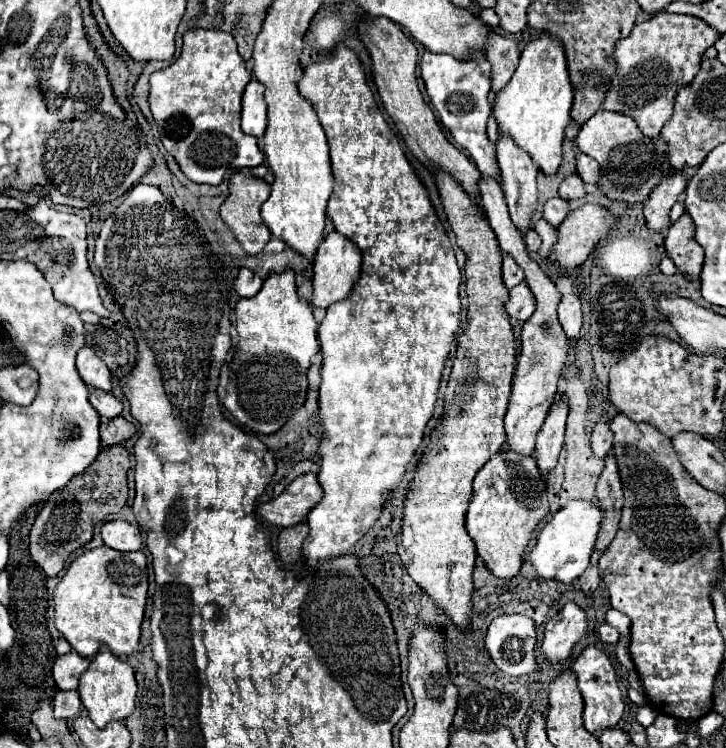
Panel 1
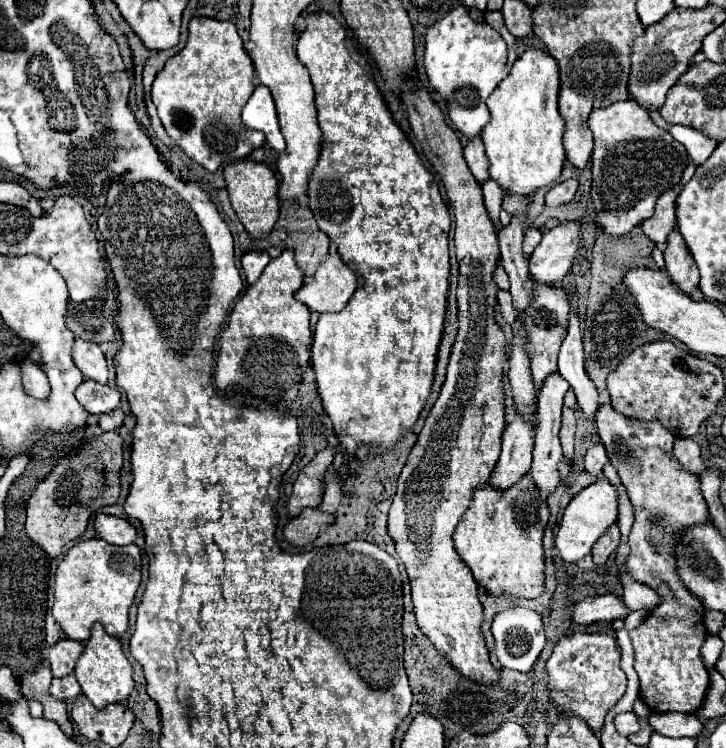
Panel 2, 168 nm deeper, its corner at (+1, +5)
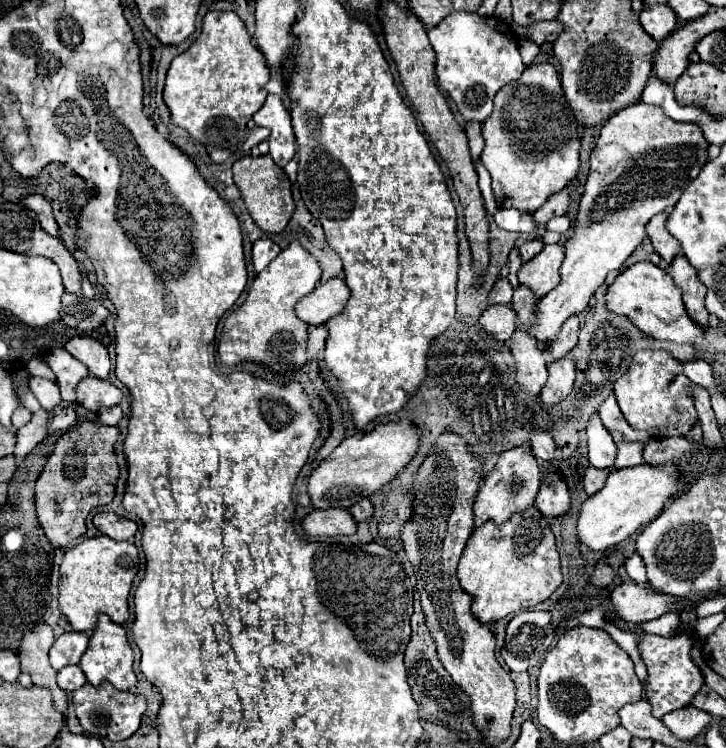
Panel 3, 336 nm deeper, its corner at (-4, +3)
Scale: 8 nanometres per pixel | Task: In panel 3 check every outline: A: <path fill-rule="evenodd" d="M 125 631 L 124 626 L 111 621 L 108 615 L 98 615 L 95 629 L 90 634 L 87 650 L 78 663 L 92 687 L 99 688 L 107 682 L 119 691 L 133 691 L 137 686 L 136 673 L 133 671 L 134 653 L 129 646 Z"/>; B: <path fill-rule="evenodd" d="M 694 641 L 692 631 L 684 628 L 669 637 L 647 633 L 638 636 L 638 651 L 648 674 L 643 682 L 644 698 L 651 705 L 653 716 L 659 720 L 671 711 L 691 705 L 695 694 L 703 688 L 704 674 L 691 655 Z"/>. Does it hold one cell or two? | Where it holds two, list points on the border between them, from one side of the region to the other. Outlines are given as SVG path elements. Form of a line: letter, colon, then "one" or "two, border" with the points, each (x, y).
A: one
B: one

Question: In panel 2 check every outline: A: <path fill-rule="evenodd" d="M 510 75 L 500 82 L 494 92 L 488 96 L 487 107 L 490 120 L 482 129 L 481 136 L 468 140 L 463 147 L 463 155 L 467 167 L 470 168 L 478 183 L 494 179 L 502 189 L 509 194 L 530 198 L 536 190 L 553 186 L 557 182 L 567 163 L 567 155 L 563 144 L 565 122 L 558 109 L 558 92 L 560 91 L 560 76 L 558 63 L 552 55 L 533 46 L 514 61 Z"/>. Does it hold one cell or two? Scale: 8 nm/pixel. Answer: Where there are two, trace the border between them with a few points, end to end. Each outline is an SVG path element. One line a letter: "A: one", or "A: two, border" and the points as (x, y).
A: two, border (481, 136), (487, 158), (486, 171), (489, 177)

